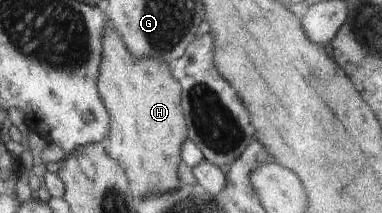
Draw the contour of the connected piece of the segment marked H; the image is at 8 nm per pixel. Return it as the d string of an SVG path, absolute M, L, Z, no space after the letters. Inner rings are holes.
M115 29L106 31L103 38L101 65L98 92L110 117L110 130L103 143L106 154L125 167L133 195L137 191L165 193L177 189L181 186L177 168L188 129L181 107L182 89L169 73L169 65L159 58L132 56ZM143 179L151 183L149 189L145 189L147 183Z

